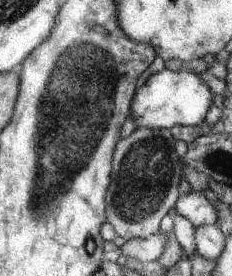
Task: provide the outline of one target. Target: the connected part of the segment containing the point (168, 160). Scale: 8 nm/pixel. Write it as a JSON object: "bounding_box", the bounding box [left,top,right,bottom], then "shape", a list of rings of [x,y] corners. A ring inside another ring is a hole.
{"bounding_box":[107,128,183,241],"shape":[[[136,128],[132,134],[126,137],[126,140],[120,140],[118,146],[116,146],[116,158],[112,160],[112,182],[111,188],[107,192],[107,212],[108,223],[110,223],[116,236],[124,238],[125,241],[132,238],[149,238],[152,234],[160,231],[160,222],[166,214],[169,214],[170,210],[175,207],[176,202],[179,201],[179,184],[183,180],[183,167],[180,164],[180,157],[175,152],[176,140],[170,129],[154,129],[154,128]]]}

